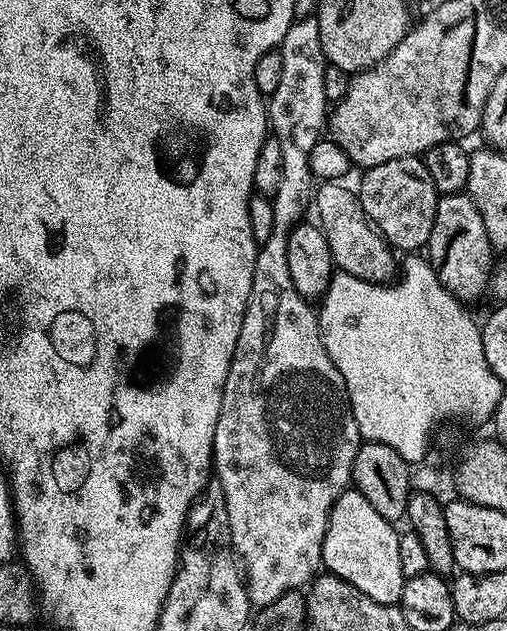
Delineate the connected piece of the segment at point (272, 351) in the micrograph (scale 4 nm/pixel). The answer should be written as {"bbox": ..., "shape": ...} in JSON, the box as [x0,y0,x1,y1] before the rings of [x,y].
{"bbox":[212,17,362,606],"shape":[[[308,17],[293,21],[286,32],[286,37],[278,49],[282,58],[282,77],[278,82],[278,89],[268,98],[266,107],[268,110],[269,127],[273,137],[279,142],[282,153],[283,176],[279,182],[278,190],[271,197],[272,209],[274,210],[274,230],[270,230],[270,238],[266,238],[264,244],[259,245],[254,262],[254,286],[252,297],[246,310],[246,318],[242,322],[242,330],[238,334],[236,349],[230,362],[230,370],[226,374],[226,386],[222,394],[222,410],[218,410],[218,426],[214,430],[214,446],[212,455],[214,457],[214,476],[224,492],[224,505],[230,522],[230,534],[232,535],[232,547],[242,565],[242,575],[248,586],[248,599],[253,605],[263,606],[274,602],[274,598],[282,598],[282,594],[303,589],[321,571],[322,568],[322,538],[326,534],[326,526],[330,518],[332,504],[344,492],[347,492],[352,484],[352,467],[354,458],[358,454],[362,437],[358,426],[354,422],[352,403],[346,390],[346,382],[342,382],[342,374],[338,374],[338,366],[330,362],[330,354],[326,354],[326,346],[320,337],[320,321],[313,305],[294,290],[294,281],[290,279],[290,265],[286,263],[286,242],[290,230],[296,224],[305,219],[304,214],[311,209],[314,200],[316,180],[310,170],[310,152],[323,137],[326,121],[328,118],[328,105],[326,106],[327,84],[327,60],[321,46],[321,36],[318,34],[318,22],[315,17]]]}

